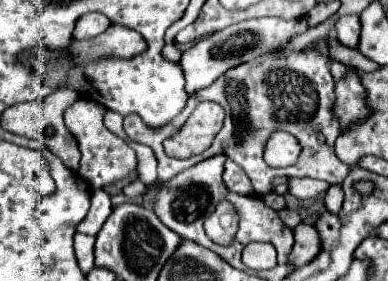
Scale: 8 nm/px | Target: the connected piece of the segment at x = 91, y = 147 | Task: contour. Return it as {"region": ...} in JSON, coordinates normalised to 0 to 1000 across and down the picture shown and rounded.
{"region":[[[198,352],[178,388],[168,395],[168,452],[188,473],[188,488],[204,509],[209,537],[209,587],[204,587],[204,623],[240,665],[240,673],[265,673],[276,658],[291,658],[302,644],[317,644],[327,616],[338,616],[353,594],[348,537],[302,480],[291,480],[271,445],[265,445],[265,374],[250,359],[229,352]]]}

